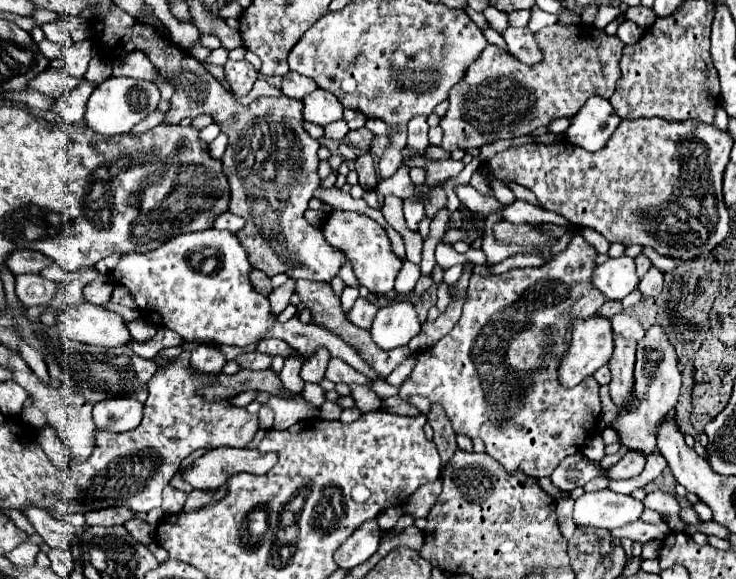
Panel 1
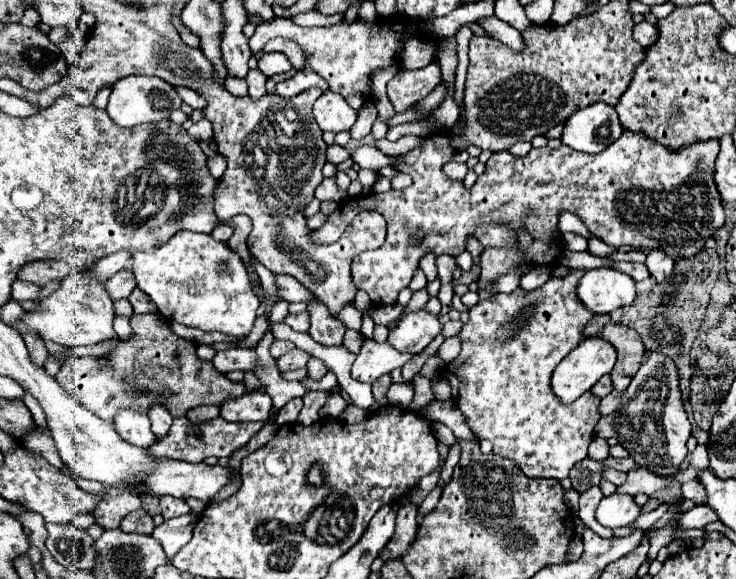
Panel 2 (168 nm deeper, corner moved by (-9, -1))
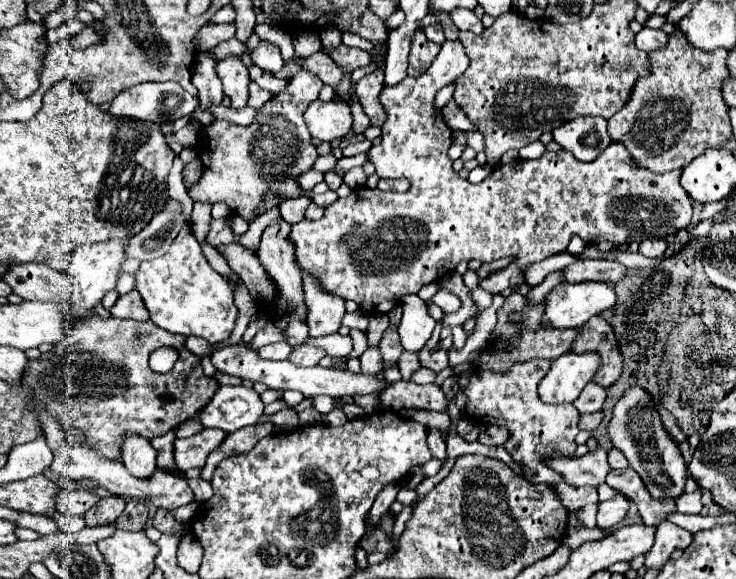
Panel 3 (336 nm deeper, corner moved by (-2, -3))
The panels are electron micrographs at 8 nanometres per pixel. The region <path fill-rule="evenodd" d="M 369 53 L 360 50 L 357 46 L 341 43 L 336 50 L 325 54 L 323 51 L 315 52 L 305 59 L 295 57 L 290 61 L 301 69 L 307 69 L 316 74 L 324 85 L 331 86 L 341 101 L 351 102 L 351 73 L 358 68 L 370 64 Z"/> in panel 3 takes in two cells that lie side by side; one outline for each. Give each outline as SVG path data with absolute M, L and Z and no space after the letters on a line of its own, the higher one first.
M341 43L336 50L330 51L328 56L330 56L340 68L350 73L358 68L369 65L372 61L369 53L360 50L357 46L345 45L344 43Z
M323 51L315 52L305 59L294 56L290 62L295 63L301 69L307 69L312 74L316 74L324 82L324 85L333 88L341 101L347 104L351 102L351 92L349 92L352 85L351 73L340 68L328 54L323 53Z

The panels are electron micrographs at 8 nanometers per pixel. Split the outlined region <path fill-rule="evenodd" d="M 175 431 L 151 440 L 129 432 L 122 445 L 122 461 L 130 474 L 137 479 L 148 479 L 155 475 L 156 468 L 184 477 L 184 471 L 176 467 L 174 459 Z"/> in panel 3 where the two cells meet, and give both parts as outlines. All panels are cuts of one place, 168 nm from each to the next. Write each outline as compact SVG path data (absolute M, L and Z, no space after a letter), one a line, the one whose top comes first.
M171 430L168 434L151 439L150 442L156 451L156 465L158 468L165 472L184 477L184 471L177 469L174 459L174 442L176 439L177 435L175 435L175 431Z
M129 432L122 445L122 461L130 474L137 479L148 479L155 475L156 451L150 440Z

